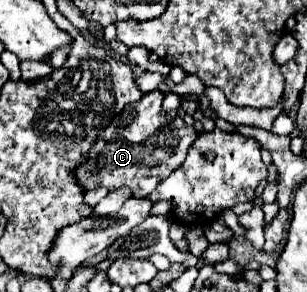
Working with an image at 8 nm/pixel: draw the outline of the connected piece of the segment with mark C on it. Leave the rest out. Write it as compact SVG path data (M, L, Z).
M154 89L142 95L132 117L118 115L110 123L110 127L102 131L90 151L90 159L80 165L76 173L84 189L102 185L114 191L128 185L134 191L134 197L146 197L156 189L160 179L166 179L172 169L184 163L188 147L194 143L198 133L194 131L194 127L186 125L182 117L168 117L162 111L164 97L166 93L162 89Z

